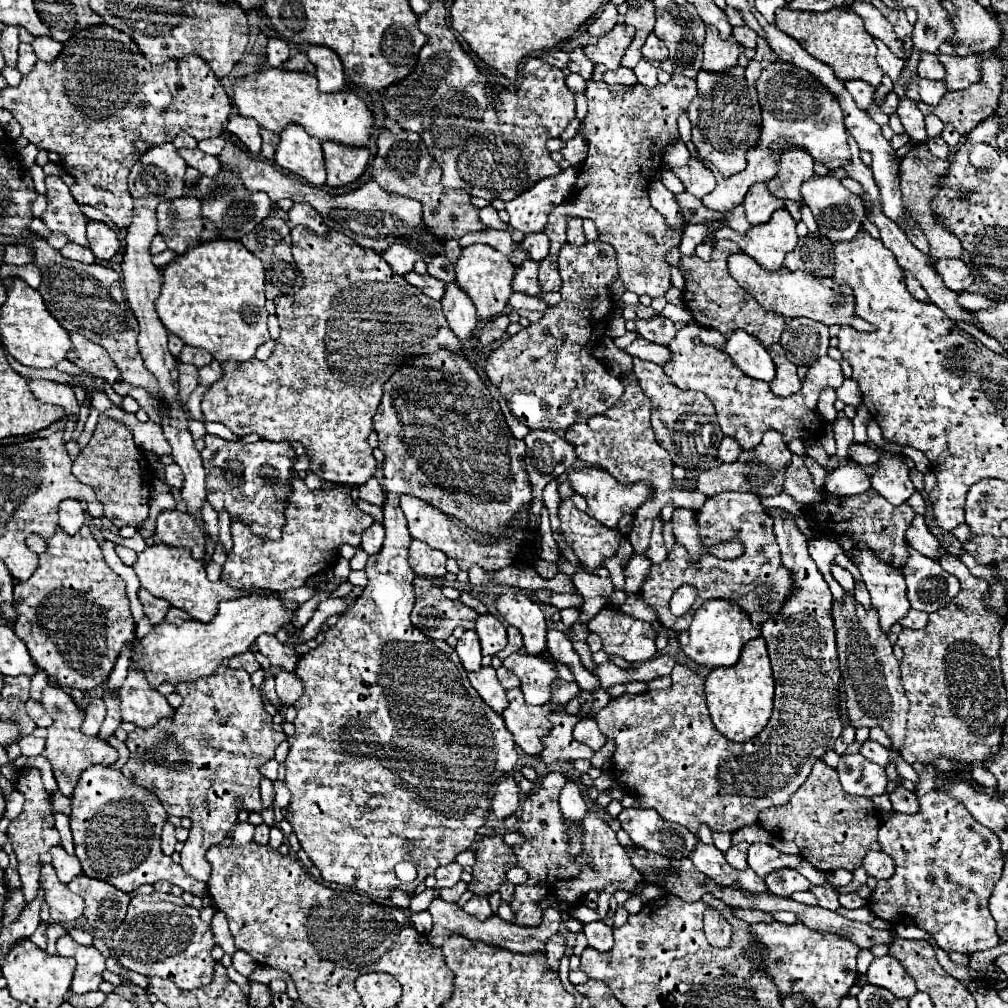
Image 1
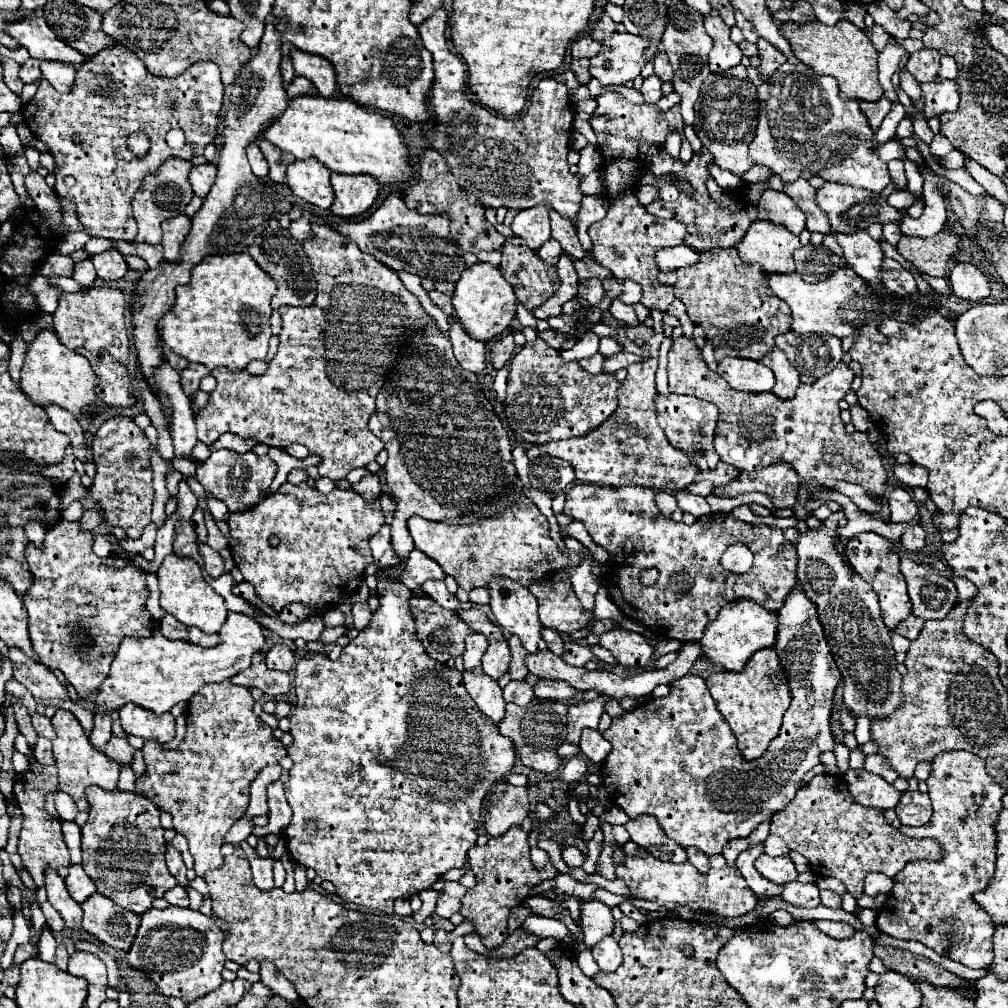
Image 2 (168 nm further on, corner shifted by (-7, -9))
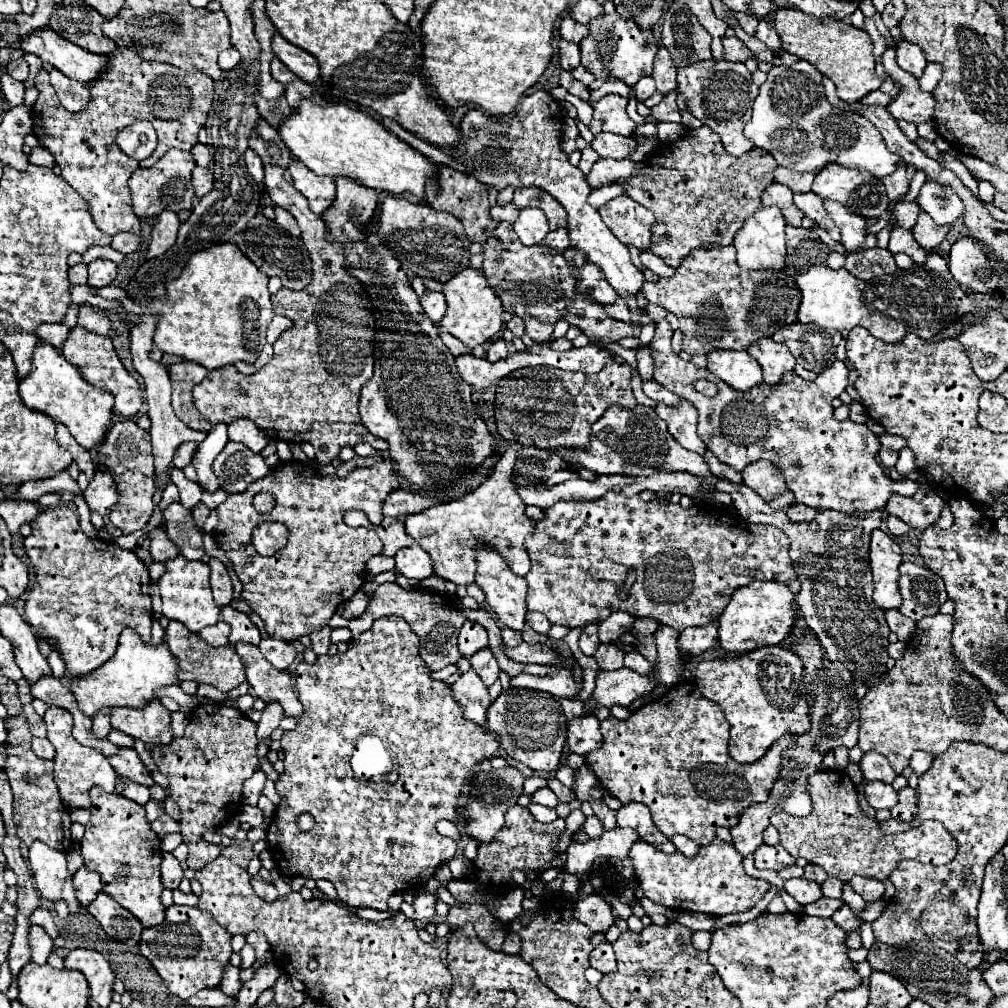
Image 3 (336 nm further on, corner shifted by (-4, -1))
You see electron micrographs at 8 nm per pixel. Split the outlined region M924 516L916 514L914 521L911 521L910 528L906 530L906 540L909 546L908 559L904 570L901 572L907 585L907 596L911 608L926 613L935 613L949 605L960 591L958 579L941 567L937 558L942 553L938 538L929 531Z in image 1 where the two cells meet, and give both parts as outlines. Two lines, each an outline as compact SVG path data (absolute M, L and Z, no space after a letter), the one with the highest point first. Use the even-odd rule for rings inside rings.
M916 514L911 521L910 528L906 530L906 540L909 548L929 559L937 559L942 553L938 538L929 531L924 516Z
M909 548L908 559L901 572L907 585L911 608L935 613L949 605L960 591L958 579L941 567L937 559L929 559Z

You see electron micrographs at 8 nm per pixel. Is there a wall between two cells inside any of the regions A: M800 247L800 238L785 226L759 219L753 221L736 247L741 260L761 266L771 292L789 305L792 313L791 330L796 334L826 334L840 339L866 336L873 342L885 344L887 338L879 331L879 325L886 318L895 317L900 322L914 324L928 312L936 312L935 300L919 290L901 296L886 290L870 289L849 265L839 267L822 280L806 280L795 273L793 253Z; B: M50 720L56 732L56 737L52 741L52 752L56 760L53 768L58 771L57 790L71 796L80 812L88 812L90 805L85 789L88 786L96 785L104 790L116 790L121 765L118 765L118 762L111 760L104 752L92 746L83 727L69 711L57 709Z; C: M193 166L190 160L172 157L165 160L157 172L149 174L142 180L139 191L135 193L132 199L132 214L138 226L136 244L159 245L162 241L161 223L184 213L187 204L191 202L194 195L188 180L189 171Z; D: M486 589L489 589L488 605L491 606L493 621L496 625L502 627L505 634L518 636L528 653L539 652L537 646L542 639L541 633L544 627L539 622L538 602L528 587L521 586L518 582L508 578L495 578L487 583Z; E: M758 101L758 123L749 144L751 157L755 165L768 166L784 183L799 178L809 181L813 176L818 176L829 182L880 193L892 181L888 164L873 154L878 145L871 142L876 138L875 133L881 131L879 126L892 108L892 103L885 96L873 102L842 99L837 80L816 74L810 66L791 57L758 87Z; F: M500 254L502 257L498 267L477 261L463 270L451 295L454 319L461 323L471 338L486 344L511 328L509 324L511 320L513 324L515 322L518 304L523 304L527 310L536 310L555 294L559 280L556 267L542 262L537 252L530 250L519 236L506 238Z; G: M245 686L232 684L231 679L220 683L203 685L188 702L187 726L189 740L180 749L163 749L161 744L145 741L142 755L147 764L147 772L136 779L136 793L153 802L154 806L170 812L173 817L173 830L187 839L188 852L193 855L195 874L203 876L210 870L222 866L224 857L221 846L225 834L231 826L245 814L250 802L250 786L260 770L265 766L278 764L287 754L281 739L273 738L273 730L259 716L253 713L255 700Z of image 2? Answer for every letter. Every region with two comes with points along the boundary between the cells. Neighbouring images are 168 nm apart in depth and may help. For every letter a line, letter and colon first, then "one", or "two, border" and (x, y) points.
A: two, border (794, 273), (780, 273), (766, 274)
B: one
C: one
D: one
E: two, border (858, 101), (858, 106), (869, 125), (876, 131)
F: two, border (498, 267), (497, 269), (502, 277), (512, 288), (518, 303)
G: one

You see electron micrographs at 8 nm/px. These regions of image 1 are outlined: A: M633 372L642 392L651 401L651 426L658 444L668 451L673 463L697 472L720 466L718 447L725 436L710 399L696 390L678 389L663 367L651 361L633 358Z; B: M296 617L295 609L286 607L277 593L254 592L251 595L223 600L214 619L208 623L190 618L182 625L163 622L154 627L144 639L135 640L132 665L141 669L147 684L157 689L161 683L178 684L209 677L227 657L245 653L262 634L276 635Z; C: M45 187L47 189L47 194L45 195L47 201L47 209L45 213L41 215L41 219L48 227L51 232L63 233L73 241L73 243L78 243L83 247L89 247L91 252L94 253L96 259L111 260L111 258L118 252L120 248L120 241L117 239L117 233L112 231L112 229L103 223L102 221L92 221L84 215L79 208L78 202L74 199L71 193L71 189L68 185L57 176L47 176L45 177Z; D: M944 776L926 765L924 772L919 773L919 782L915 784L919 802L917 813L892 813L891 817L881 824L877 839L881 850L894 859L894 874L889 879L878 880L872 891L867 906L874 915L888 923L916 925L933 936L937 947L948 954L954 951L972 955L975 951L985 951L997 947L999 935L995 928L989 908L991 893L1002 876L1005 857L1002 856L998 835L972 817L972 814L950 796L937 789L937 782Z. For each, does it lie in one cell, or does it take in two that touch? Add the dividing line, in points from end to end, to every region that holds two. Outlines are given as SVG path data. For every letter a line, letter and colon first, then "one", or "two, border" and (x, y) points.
A: one
B: one
C: two, border (89, 219), (86, 222), (86, 239), (89, 246)
D: one

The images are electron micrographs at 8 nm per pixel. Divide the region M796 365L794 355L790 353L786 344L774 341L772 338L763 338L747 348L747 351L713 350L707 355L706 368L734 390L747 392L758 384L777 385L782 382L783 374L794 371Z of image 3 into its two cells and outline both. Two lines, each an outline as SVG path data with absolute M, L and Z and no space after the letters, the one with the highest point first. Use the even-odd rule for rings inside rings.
M772 338L761 339L747 348L747 352L762 366L764 383L769 386L782 382L783 374L794 371L797 365L788 346Z
M713 350L707 355L706 368L742 392L764 383L762 366L747 351Z

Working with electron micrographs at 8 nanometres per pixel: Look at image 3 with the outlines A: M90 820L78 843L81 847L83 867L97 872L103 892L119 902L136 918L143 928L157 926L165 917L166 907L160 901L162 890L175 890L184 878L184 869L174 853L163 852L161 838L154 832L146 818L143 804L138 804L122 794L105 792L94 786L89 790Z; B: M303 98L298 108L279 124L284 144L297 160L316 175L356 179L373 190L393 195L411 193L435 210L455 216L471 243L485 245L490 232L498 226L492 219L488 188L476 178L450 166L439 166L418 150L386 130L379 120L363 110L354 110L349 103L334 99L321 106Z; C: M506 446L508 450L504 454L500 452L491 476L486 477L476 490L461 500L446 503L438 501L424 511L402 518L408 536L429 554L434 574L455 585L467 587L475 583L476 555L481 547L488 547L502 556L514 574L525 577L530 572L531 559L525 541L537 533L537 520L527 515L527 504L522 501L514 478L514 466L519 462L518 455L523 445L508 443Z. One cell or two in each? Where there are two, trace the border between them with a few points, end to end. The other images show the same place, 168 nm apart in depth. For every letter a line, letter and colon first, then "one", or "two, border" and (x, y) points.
A: two, border (163, 852), (160, 858), (160, 881), (165, 887)
B: two, border (437, 165), (434, 176), (424, 185), (422, 200)
C: one

